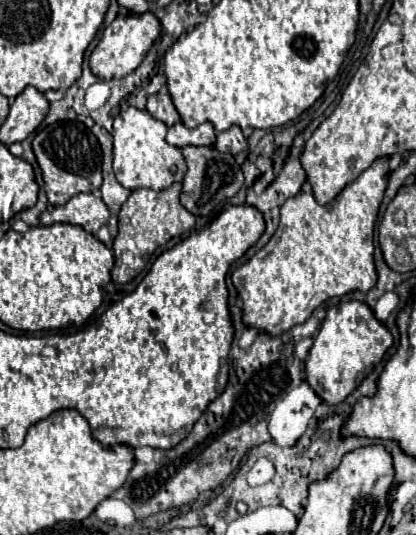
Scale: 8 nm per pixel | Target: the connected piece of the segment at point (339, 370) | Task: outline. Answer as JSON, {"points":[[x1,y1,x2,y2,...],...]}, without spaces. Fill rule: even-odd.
{"points":[[340,302,338,306,328,308,326,318,314,338,314,344,308,352,306,358,306,382,312,386,312,390,316,390,316,394,320,396,322,402,330,404,330,406,338,406,382,360,384,352,392,346,392,334,384,328,384,324,380,324,372,310,364,304,364,302]]}

